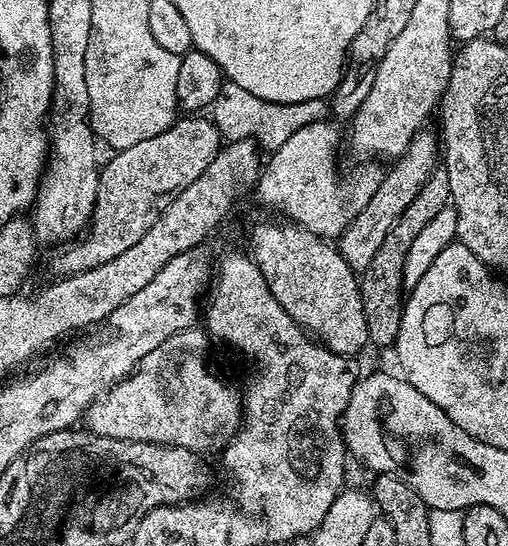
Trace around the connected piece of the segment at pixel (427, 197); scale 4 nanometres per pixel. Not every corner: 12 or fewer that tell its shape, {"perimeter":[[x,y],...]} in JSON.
{"perimeter":[[438,169],[359,276],[369,342],[391,348],[401,331],[405,256],[449,206]]}

